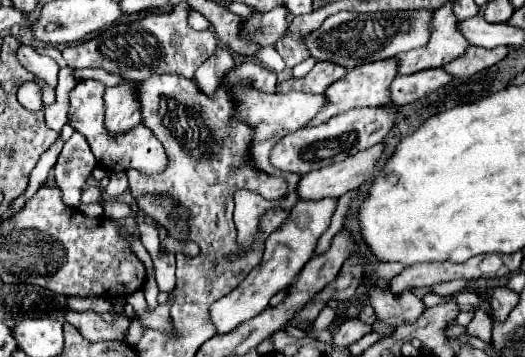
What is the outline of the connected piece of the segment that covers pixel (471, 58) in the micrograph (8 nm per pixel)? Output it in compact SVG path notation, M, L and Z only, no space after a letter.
M469 46L467 52L461 58L445 64L443 68L455 78L471 78L477 72L499 64L503 58L507 58L507 54L509 54L509 50L505 46L499 46L499 48L493 48L493 50Z

